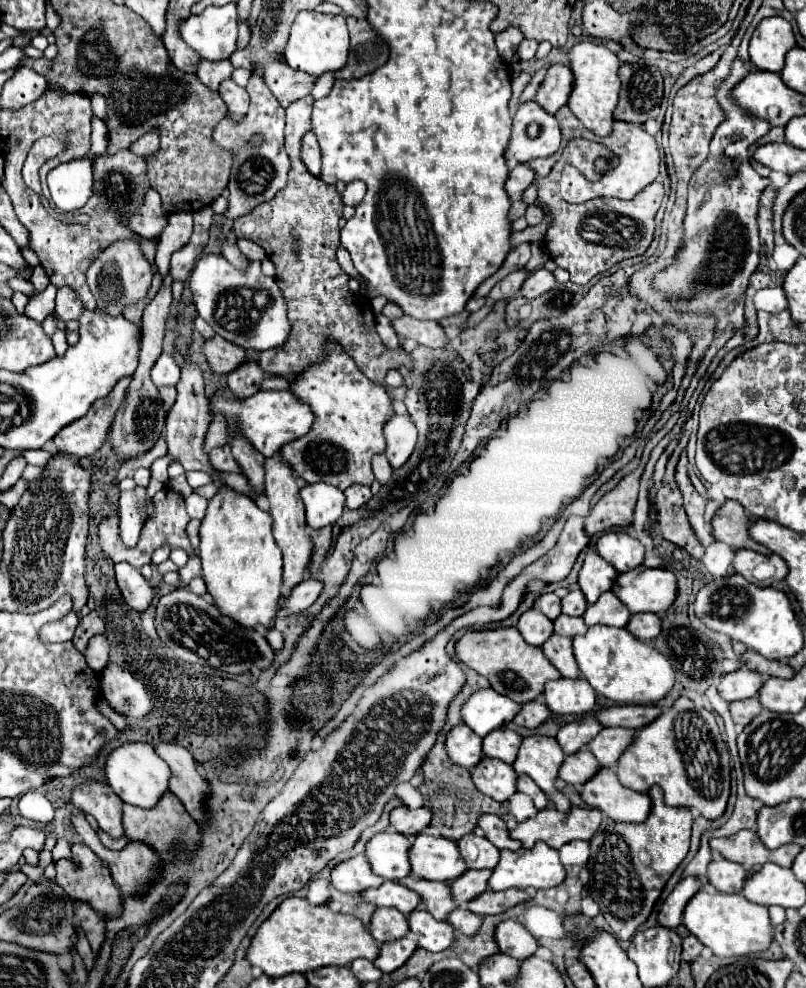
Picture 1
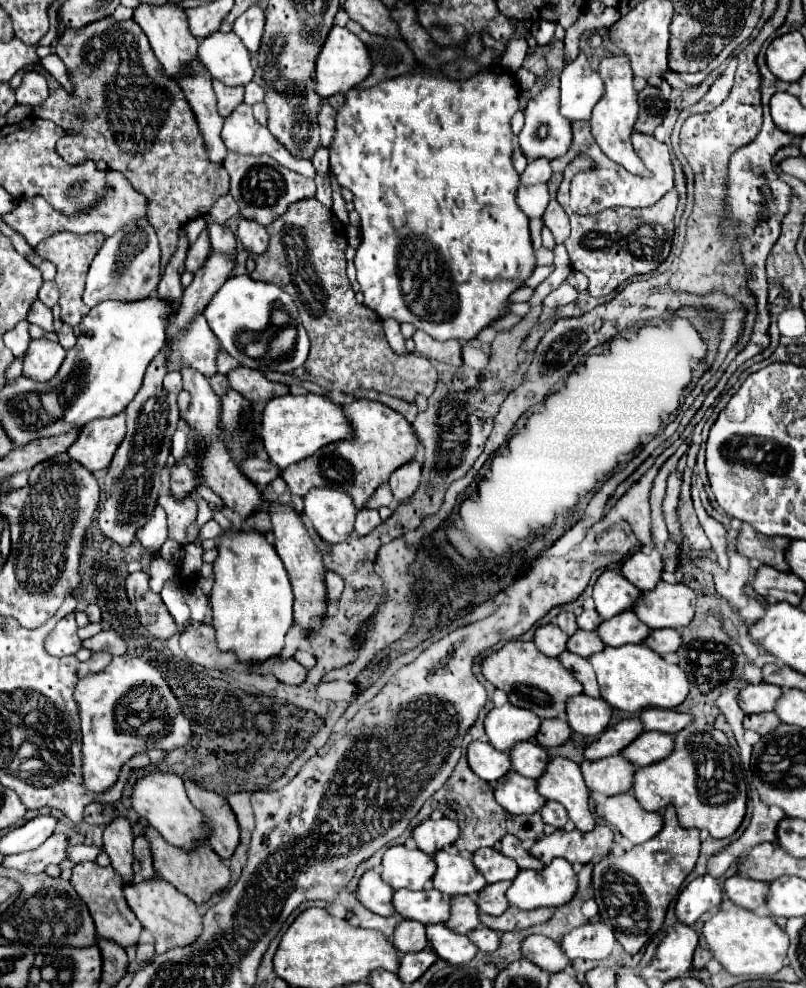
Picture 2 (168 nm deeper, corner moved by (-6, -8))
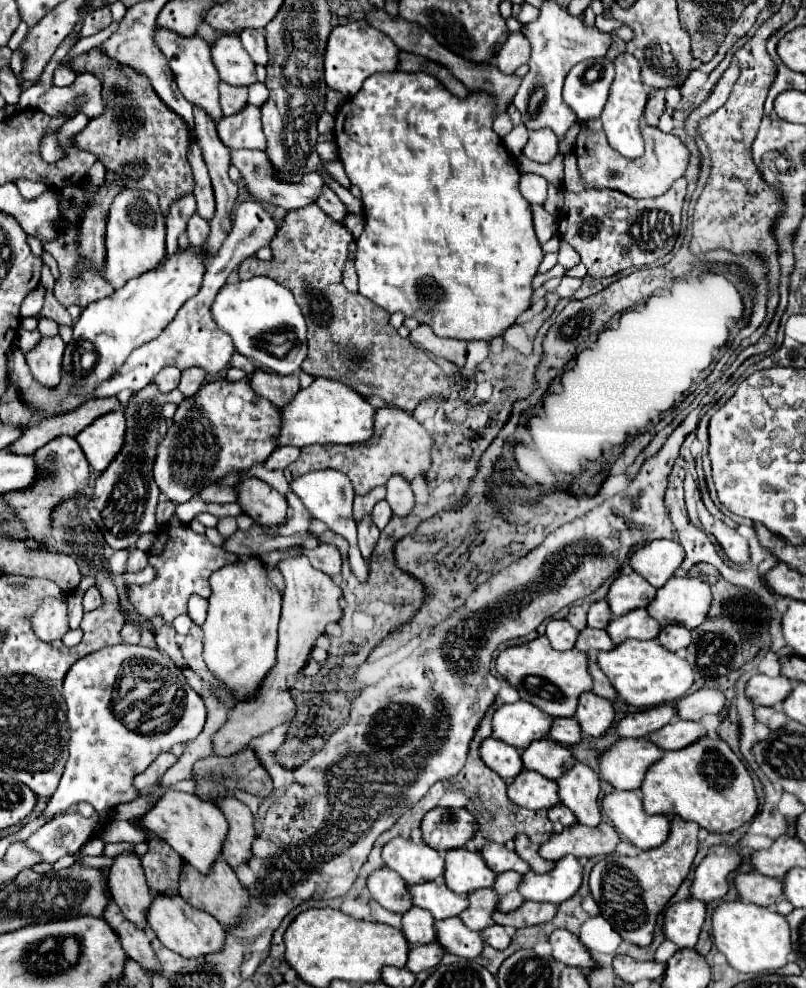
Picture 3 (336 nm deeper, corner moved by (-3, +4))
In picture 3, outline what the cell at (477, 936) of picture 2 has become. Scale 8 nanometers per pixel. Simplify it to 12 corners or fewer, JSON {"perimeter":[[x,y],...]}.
{"perimeter":[[497,924],[481,936],[495,950],[511,944],[511,932]]}

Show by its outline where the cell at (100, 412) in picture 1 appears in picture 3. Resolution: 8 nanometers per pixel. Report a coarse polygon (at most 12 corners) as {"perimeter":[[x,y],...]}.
{"perimeter":[[125,416],[97,418],[77,442],[103,472],[123,448]]}

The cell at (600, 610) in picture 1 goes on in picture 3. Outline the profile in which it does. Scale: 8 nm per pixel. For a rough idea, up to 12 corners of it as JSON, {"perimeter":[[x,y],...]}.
{"perimeter":[[645,608],[615,618],[605,628],[615,644],[653,640],[661,624]]}

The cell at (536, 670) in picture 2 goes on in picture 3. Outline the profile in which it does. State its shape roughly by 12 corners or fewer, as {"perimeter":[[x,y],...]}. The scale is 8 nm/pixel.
{"perimeter":[[545,636],[511,646],[497,672],[553,718],[593,690],[589,654]]}

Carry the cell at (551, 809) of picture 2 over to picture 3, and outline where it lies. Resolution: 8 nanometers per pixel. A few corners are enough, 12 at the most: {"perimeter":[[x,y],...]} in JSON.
{"perimeter":[[553,806],[549,810],[551,822],[561,822],[565,828],[577,822],[567,806]]}

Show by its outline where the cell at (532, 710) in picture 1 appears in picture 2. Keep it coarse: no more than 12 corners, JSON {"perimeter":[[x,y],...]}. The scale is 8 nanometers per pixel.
{"perimeter":[[542,720],[540,746],[560,746],[572,730],[566,720]]}

